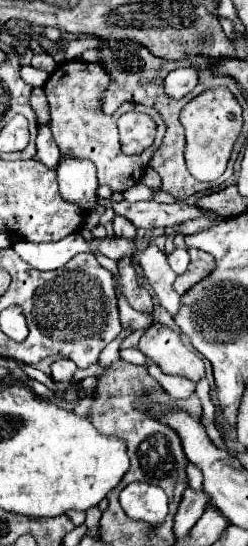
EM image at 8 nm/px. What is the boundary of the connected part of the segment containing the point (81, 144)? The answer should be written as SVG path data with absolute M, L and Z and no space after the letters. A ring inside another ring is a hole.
M69 60L59 64L45 84L45 94L51 106L51 132L63 156L91 160L97 168L99 184L109 186L111 192L125 192L127 188L131 188L141 180L149 156L153 156L153 152L161 144L161 138L165 134L165 122L154 108L131 102L123 103L112 115L103 114L101 92L105 92L105 88L109 86L107 82L109 82L109 72L105 72L101 64L89 64L81 60ZM133 110L149 114L153 118L157 124L157 138L155 144L147 148L143 154L127 156L121 152L119 131L115 122L121 115Z

